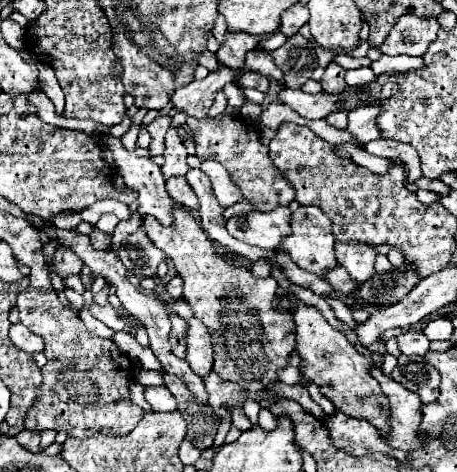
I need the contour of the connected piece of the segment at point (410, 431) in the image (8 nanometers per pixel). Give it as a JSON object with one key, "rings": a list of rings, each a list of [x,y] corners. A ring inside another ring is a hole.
{"rings":[[[379,368],[373,370],[373,378],[379,382],[385,398],[389,400],[389,428],[391,428],[391,432],[387,432],[387,436],[385,436],[387,444],[391,444],[393,448],[399,448],[403,452],[411,452],[411,450],[421,448],[421,436],[417,432],[417,428],[421,424],[421,412],[419,412],[421,400],[419,400],[419,396],[409,392],[401,384],[397,384],[391,376],[385,376]]]}

